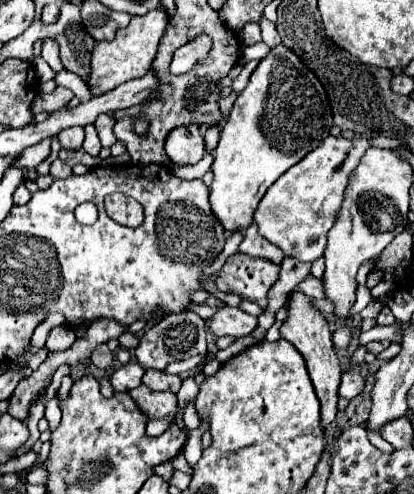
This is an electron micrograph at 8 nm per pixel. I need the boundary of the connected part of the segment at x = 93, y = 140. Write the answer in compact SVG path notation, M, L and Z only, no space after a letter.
M85 125L85 141L83 141L83 149L85 149L89 155L93 155L93 157L99 155L99 151L101 151L101 141L99 141L99 137L97 137L95 125Z

